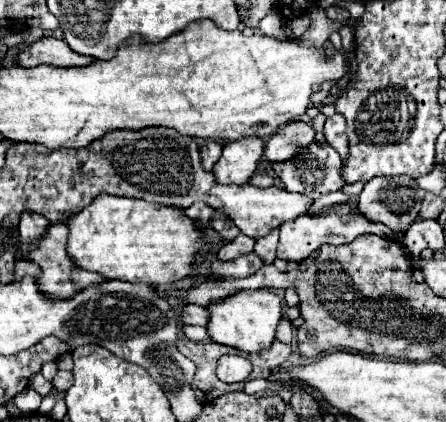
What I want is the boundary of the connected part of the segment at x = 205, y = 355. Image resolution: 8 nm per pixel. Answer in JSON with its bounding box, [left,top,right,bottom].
[178,338,244,404]

